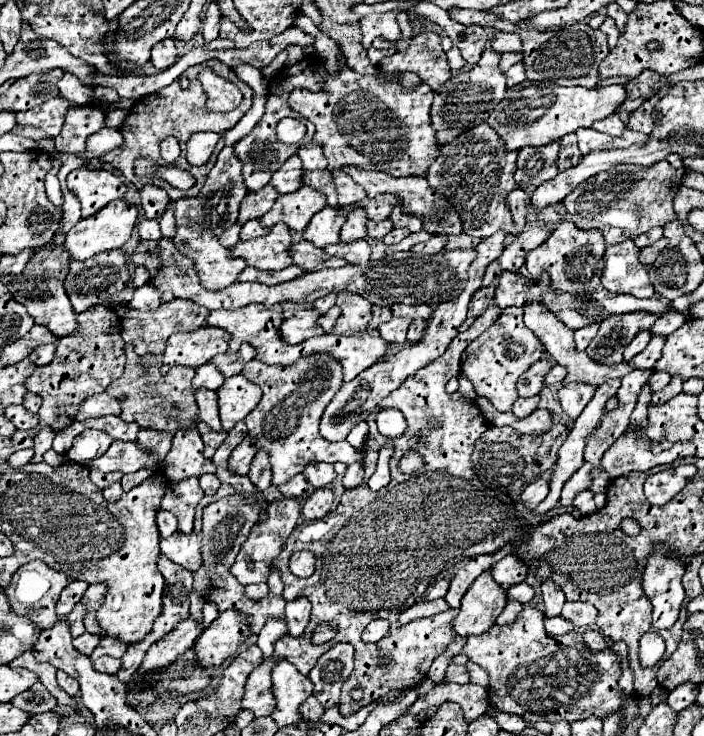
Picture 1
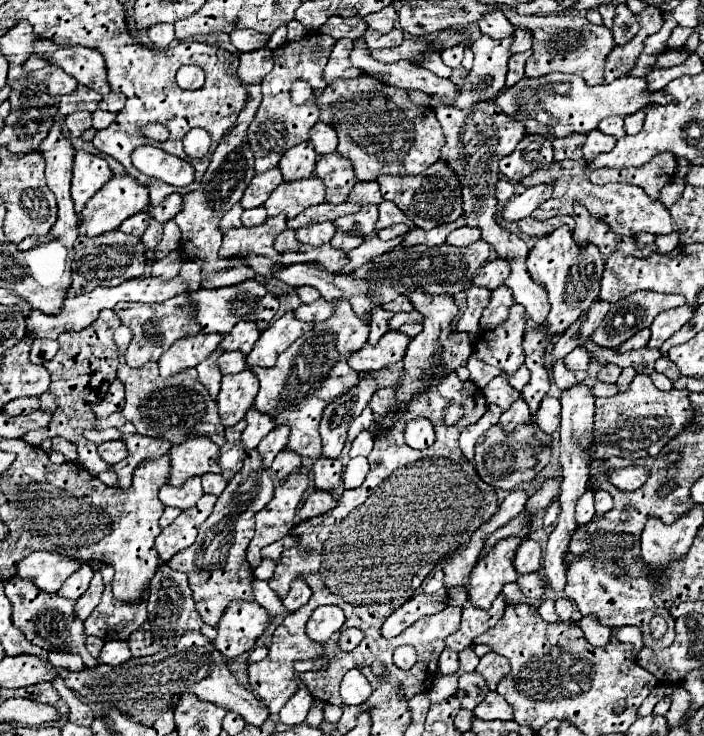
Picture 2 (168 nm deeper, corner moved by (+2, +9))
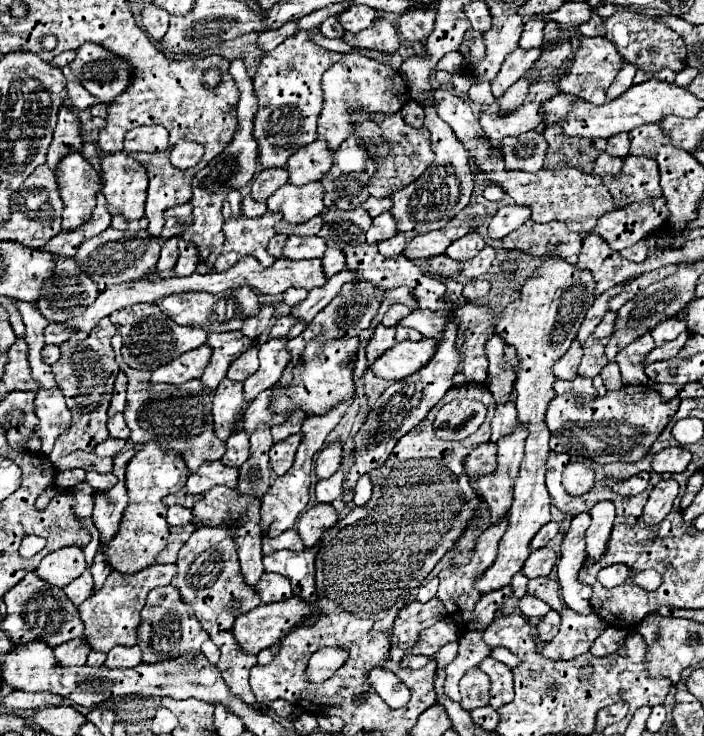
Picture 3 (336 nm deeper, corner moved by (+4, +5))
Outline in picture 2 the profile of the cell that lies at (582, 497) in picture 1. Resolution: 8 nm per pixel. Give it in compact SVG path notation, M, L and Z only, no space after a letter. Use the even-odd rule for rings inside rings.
M587 490L585 496L581 496L581 500L577 502L577 508L575 508L575 520L577 520L577 526L587 526L591 520L593 520L593 492Z

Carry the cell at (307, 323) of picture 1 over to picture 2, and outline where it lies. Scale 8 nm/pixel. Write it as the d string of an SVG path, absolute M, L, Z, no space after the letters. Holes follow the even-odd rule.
M287 312L283 318L275 320L263 334L261 340L253 346L253 350L247 356L247 366L261 366L271 368L275 366L277 356L289 348L297 338L301 338L305 332L313 328L313 322L301 322L293 316L293 312Z

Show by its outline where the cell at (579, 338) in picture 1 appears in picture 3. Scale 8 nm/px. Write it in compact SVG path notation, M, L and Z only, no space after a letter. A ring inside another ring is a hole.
M607 312L605 316L603 316L603 320L599 322L599 326L595 328L595 332L593 332L593 336L595 338L609 338L611 334L613 334L613 322L615 322L615 312Z

